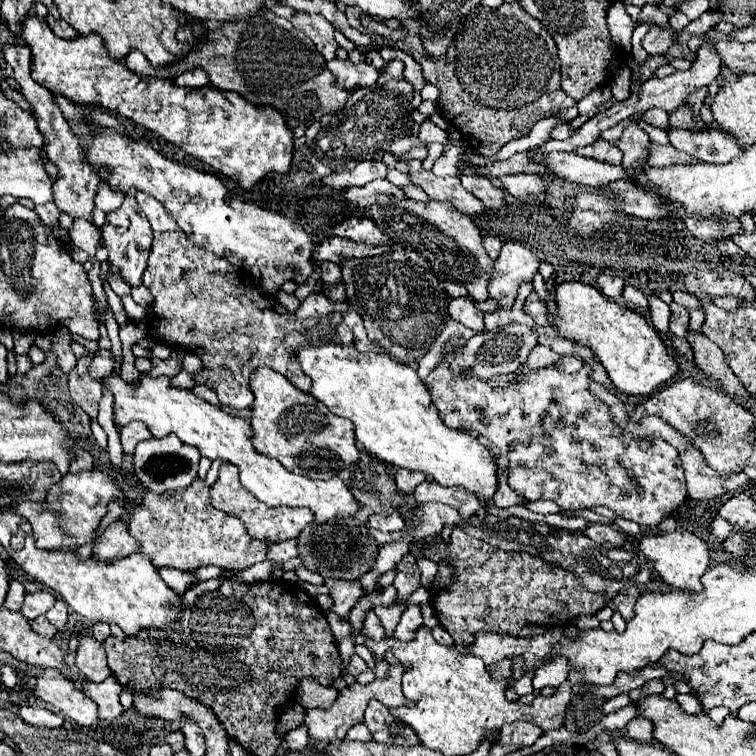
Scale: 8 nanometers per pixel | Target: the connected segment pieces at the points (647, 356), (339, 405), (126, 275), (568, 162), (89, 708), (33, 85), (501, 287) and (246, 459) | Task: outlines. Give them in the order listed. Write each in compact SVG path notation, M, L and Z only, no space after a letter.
M585 282L559 284L555 288L555 302L559 306L557 330L569 340L579 340L581 344L589 346L621 392L647 396L677 374L677 358L669 352L659 332L641 312L609 300L597 288Z
M335 344L297 348L295 356L303 372L313 380L311 394L317 400L321 400L333 414L351 420L355 424L355 438L373 456L407 470L419 470L431 476L435 482L441 482L443 486L461 486L465 490L471 490L477 498L487 498L491 502L493 492L497 488L495 460L489 456L489 450L481 446L475 438L465 436L461 430L451 430L441 422L437 408L433 406L431 396L427 388L421 384L415 368L391 360L385 354L343 350L341 346Z
M127 194L121 208L117 208L105 216L105 224L101 230L103 230L103 246L109 252L111 272L115 276L121 276L129 286L139 286L141 276L147 268L153 232L151 232L151 224L147 220L147 216L141 212L137 200L133 200L133 194Z
M551 152L551 154L543 156L543 160L547 162L547 168L555 176L583 184L583 186L601 188L601 186L607 186L617 180L633 180L629 176L629 172L623 168L623 164L619 164L619 166L605 164L603 160L585 158L575 152L571 152L571 154Z
M45 670L37 680L35 694L79 726L91 726L99 720L97 704L75 688L59 670Z
M3 44L3 56L5 56L7 64L15 70L13 78L19 82L23 96L33 106L39 130L49 138L49 144L45 146L45 152L49 156L49 162L53 162L57 166L57 170L59 170L57 180L53 184L53 194L55 194L53 202L59 206L61 212L67 212L73 218L87 218L87 220L91 220L93 196L95 196L95 190L97 190L97 184L99 184L99 176L93 172L93 168L89 168L89 164L85 164L85 160L81 160L83 148L81 148L79 140L75 138L75 134L71 132L67 120L63 118L63 114L59 110L59 106L53 102L51 92L31 78L31 72L29 72L31 48L25 46L25 44Z
M505 242L499 258L495 260L497 276L489 282L489 296L497 298L505 310L511 308L517 296L517 288L523 282L533 280L541 262L543 260L521 242Z
M111 372L101 382L103 388L113 394L113 420L121 428L133 420L147 424L153 438L163 438L175 432L185 444L199 448L201 456L215 460L227 460L239 468L241 484L249 488L267 506L307 506L315 512L313 526L307 526L307 534L299 534L299 550L305 566L311 572L319 572L323 578L343 578L359 580L369 572L375 556L377 544L369 536L365 526L359 526L353 514L359 510L357 500L345 488L345 484L333 476L331 480L317 480L301 474L291 474L279 464L279 460L261 456L253 448L253 428L247 420L227 414L219 406L205 402L187 388L177 388L171 384L171 376L147 376L143 374L135 384L127 384L121 374Z

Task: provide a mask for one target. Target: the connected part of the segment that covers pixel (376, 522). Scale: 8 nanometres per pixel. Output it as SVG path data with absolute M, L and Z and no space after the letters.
M389 512L385 516L381 516L381 514L369 516L369 526L377 528L381 532L393 532L393 530L403 530L405 522L403 522L403 516L399 512Z

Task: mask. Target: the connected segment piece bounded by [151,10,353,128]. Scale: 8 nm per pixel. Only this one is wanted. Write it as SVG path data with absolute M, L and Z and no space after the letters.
M261 10L257 16L247 20L217 24L211 32L209 44L203 44L201 50L195 48L173 64L161 68L155 66L155 74L151 76L171 80L195 66L203 66L207 70L215 88L239 92L251 104L275 106L283 114L289 128L297 128L299 124L307 126L307 122L319 120L323 114L341 110L353 94L333 84L333 74L311 40L303 32L295 30L291 22L281 20L269 10Z

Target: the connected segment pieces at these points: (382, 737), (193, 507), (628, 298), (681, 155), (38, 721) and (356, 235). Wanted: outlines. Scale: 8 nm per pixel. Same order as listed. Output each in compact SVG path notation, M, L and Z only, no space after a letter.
M377 700L369 702L363 722L367 724L367 728L373 734L373 740L377 740L377 742L383 742L383 744L407 744L407 746L419 744L417 734L407 724L403 724L397 718L389 716L387 706L383 706Z
M193 480L189 488L183 488L181 492L145 492L145 498L133 506L133 514L129 518L129 534L135 536L141 542L141 552L145 552L151 558L151 564L155 568L171 566L179 570L197 570L201 566L219 566L225 570L243 570L251 568L257 562L263 562L267 558L269 542L253 540L241 520L227 516L225 512L213 508L209 498L209 484L205 480Z
M625 286L625 290L623 290L623 300L625 300L629 306L645 306L645 304L649 304L649 302L647 302L647 296L645 296L643 290L637 288L637 286Z
M651 142L649 148L649 166L657 166L657 168L667 168L667 166L675 166L675 164L695 164L697 160L693 160L693 156L685 154L685 152L677 152L673 146L659 146Z
M23 706L19 710L19 716L33 726L47 726L47 728L57 728L63 724L63 718L59 714L53 714L47 708L37 708L37 706Z
M351 216L347 218L343 224L335 226L331 230L335 236L345 236L351 240L361 240L365 244L391 244L391 240L375 226L375 222L371 218L363 218L363 216Z

